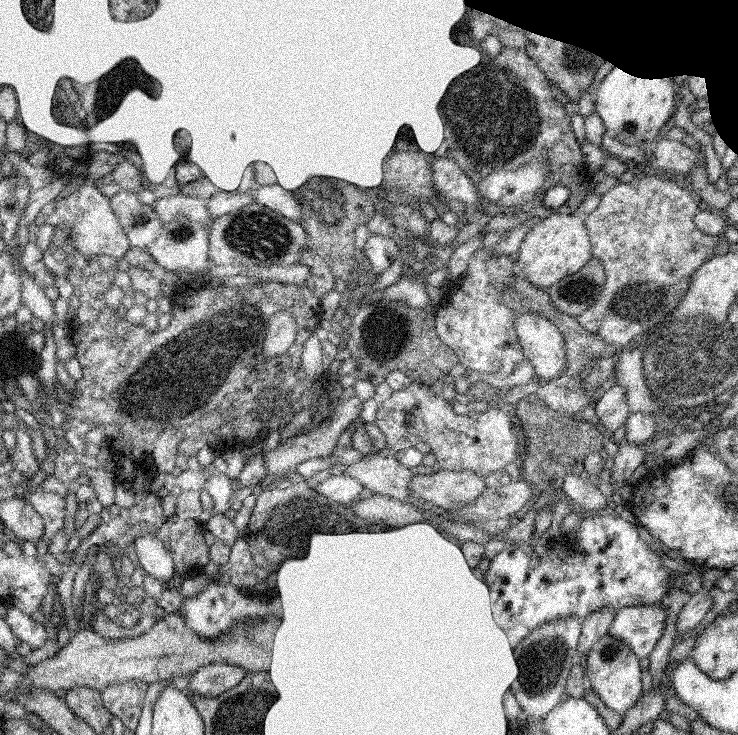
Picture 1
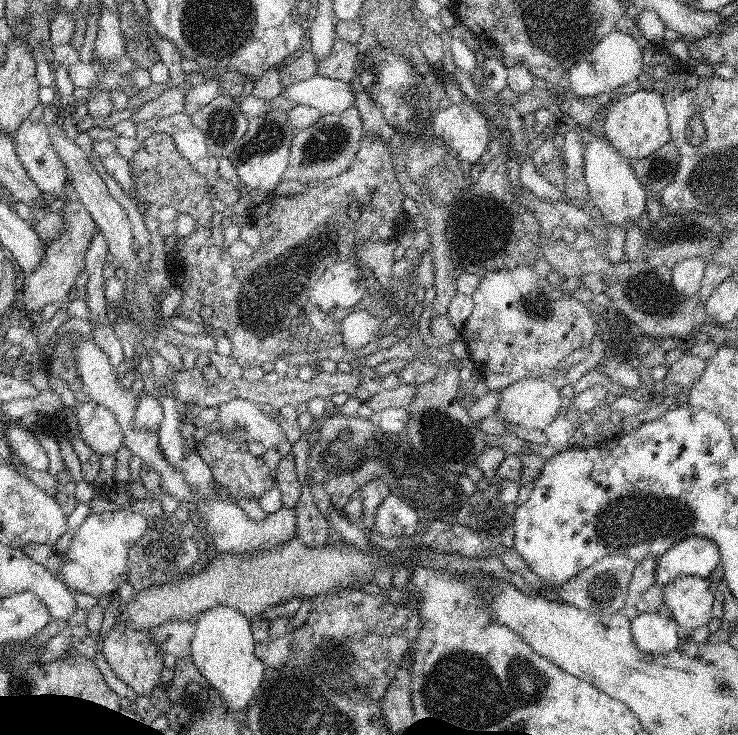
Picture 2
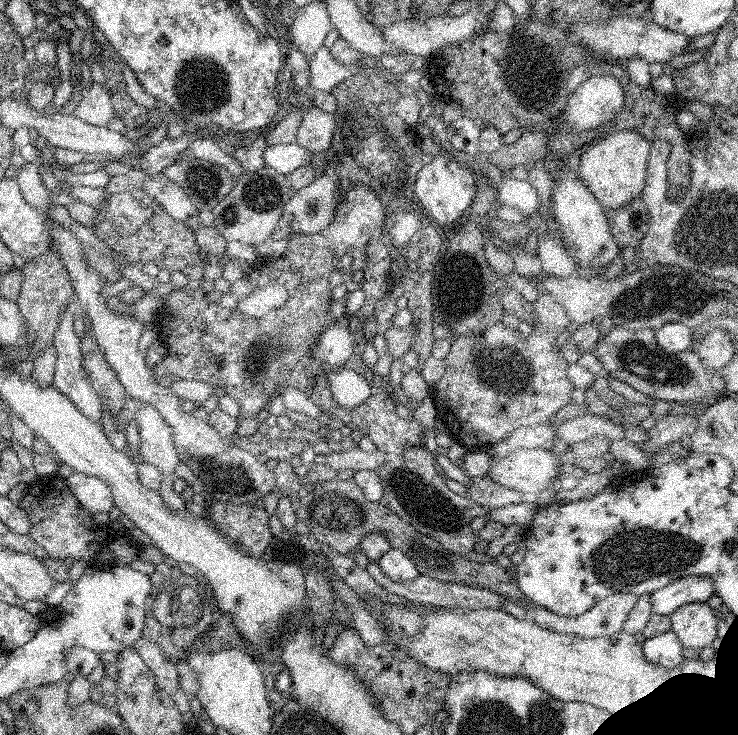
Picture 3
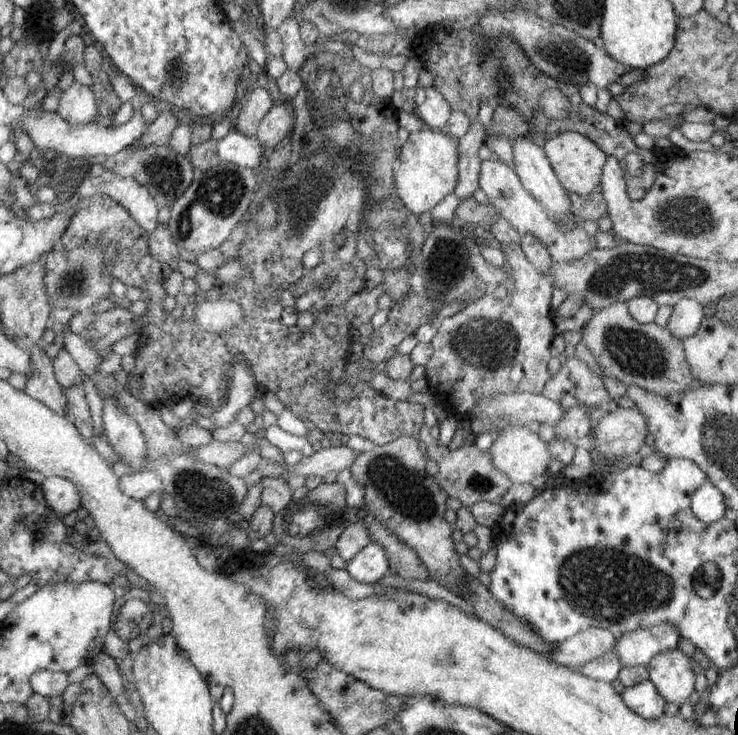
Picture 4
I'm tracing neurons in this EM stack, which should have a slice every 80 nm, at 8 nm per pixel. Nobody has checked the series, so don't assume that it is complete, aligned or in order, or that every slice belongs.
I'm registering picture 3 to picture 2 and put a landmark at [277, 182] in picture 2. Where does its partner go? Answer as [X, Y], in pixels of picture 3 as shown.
[268, 242]

